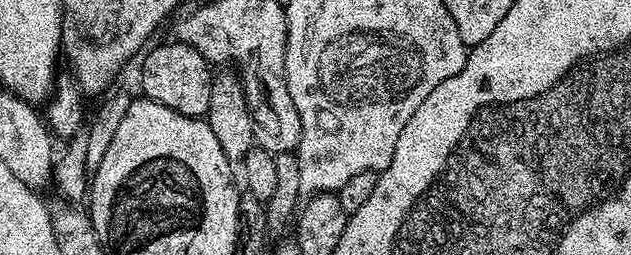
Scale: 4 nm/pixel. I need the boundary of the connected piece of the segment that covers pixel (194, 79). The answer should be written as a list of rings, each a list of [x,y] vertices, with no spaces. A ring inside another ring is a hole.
[[[178,41],[170,42],[163,43],[160,47],[152,46],[142,56],[143,76],[139,79],[140,85],[143,86],[142,94],[182,115],[194,119],[206,116],[213,78],[212,64],[208,63],[205,57],[201,57],[197,49]]]

